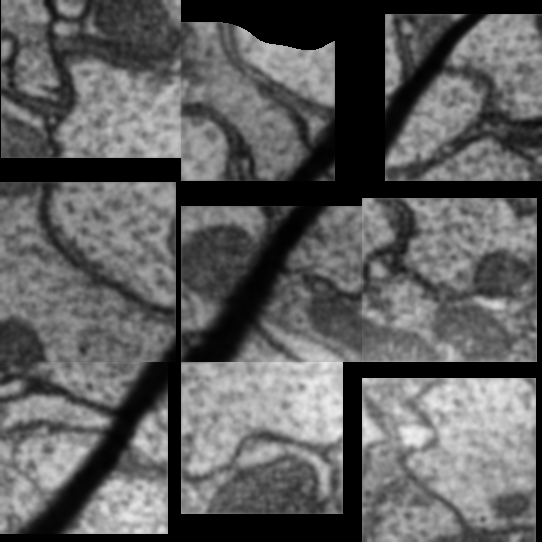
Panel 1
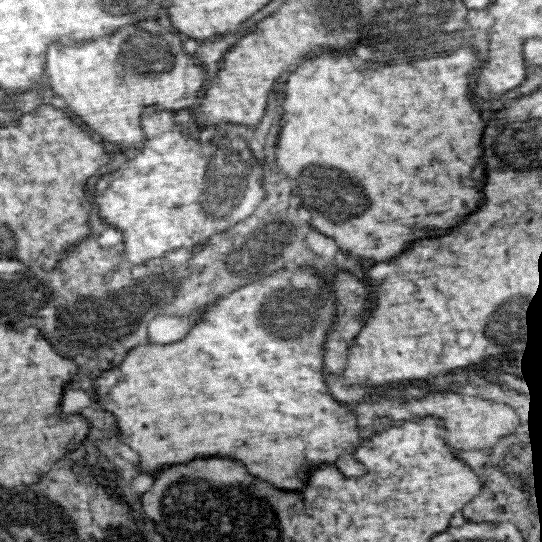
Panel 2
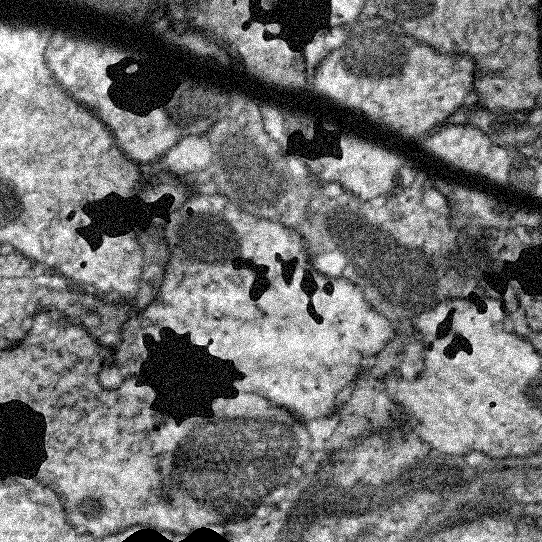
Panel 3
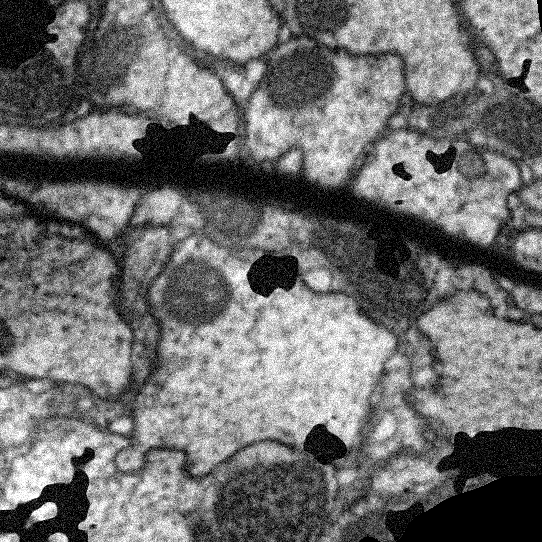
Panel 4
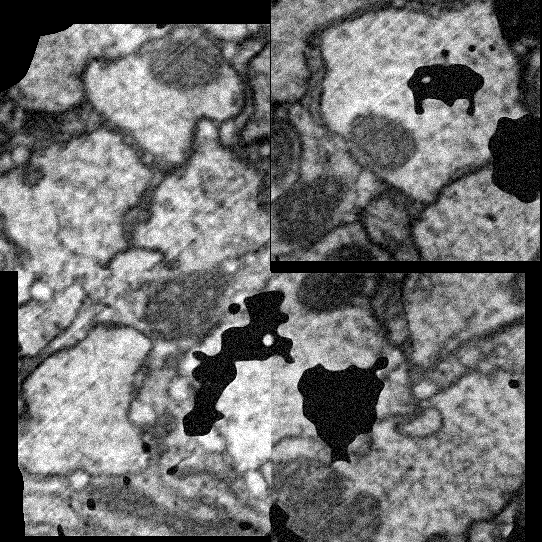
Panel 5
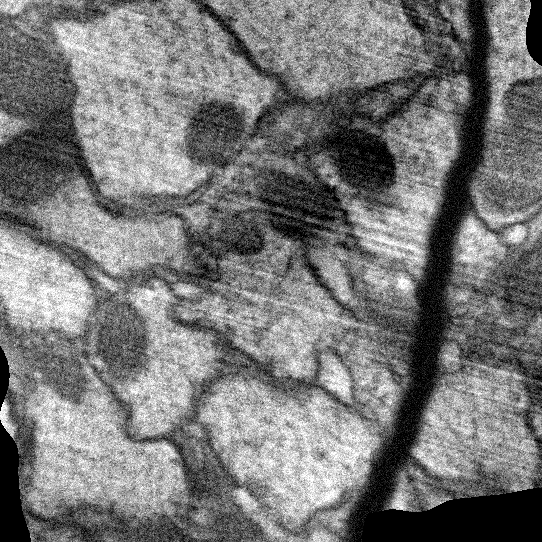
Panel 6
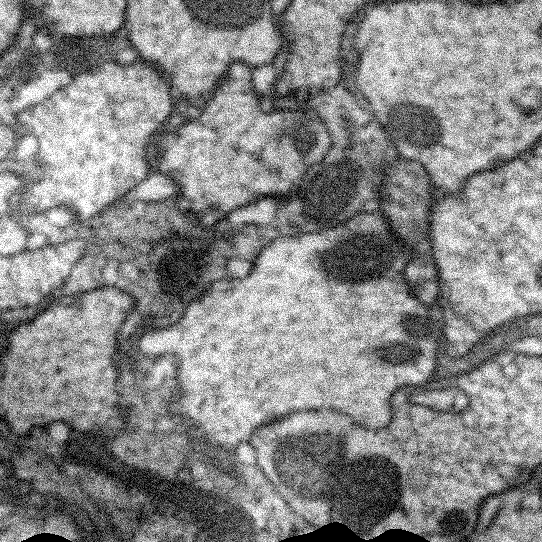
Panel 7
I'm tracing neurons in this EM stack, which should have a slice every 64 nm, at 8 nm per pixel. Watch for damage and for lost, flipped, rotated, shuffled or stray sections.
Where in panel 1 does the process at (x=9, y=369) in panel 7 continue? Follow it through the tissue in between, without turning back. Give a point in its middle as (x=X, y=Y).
(x=486, y=421)

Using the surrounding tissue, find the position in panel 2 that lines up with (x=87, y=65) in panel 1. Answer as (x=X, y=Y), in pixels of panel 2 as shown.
(x=458, y=56)

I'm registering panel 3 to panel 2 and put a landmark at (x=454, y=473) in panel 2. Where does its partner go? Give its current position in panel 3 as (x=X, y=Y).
(x=10, y=367)

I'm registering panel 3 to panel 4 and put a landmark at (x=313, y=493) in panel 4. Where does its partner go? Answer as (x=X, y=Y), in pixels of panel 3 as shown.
(x=281, y=458)

